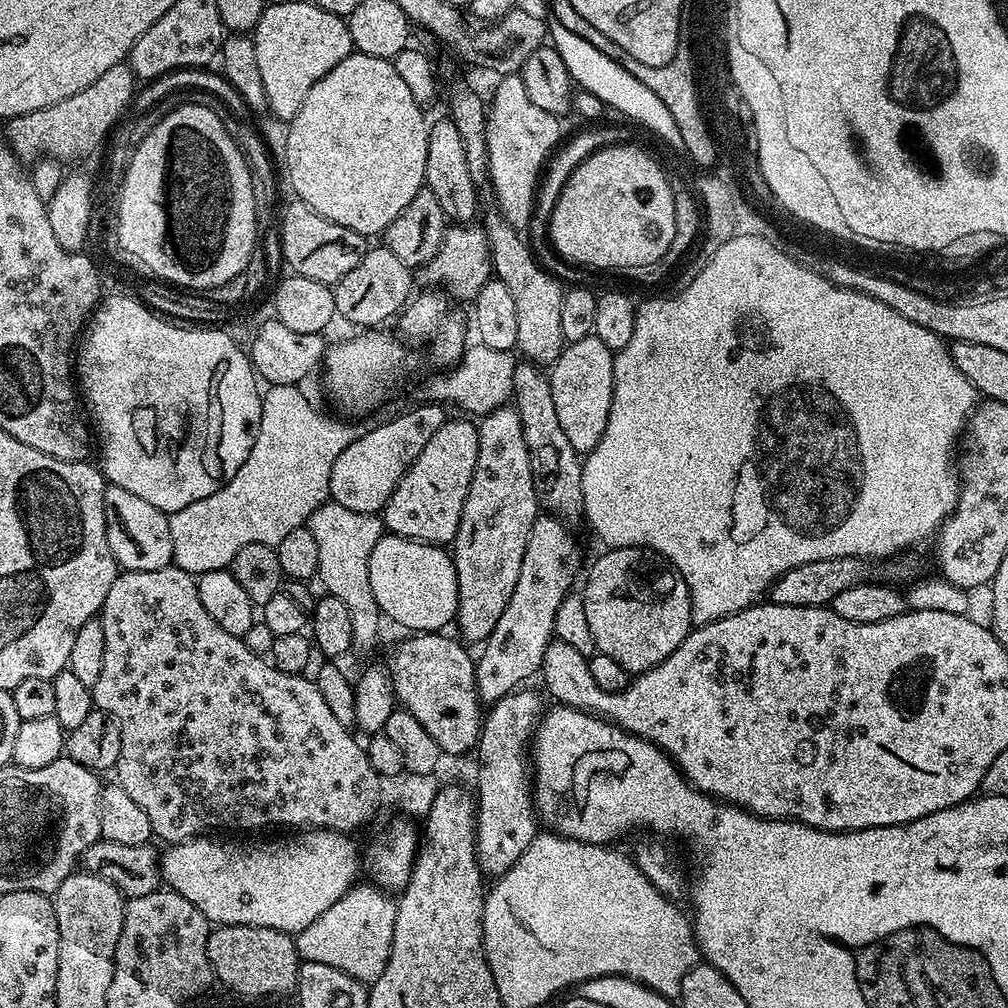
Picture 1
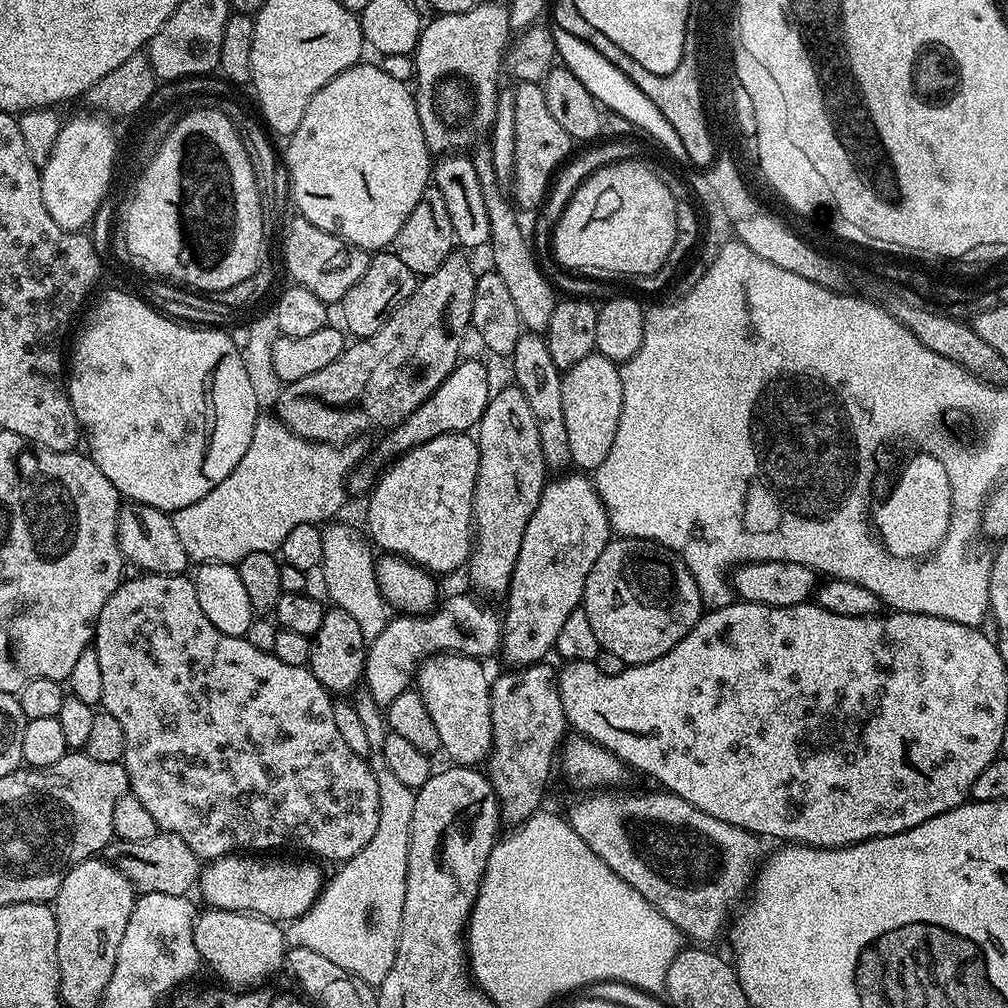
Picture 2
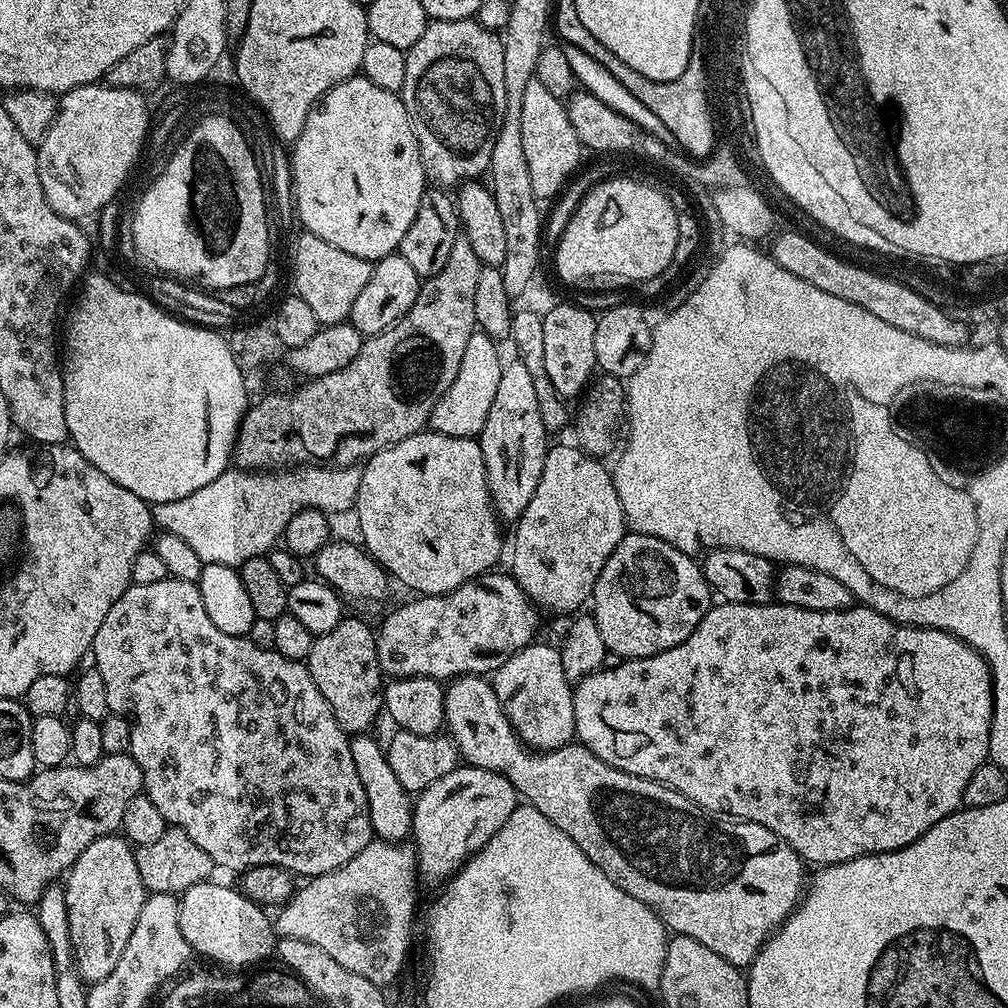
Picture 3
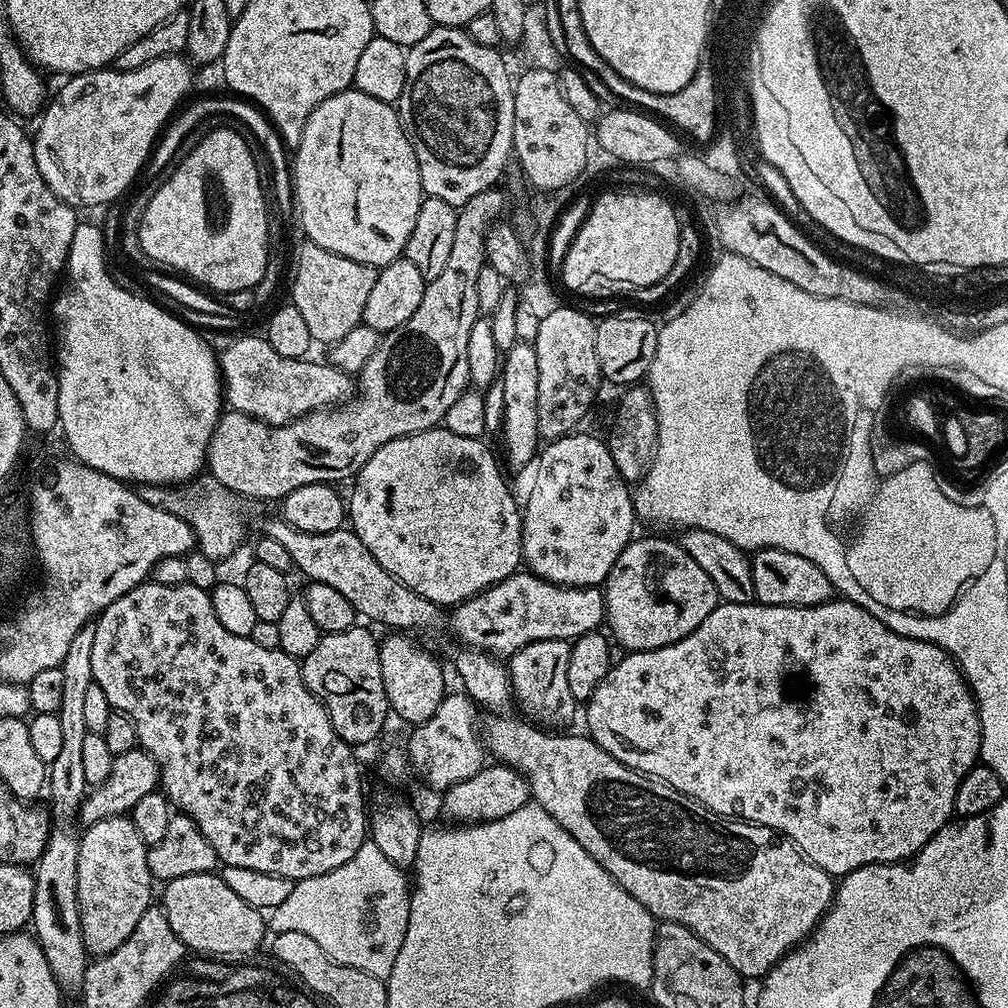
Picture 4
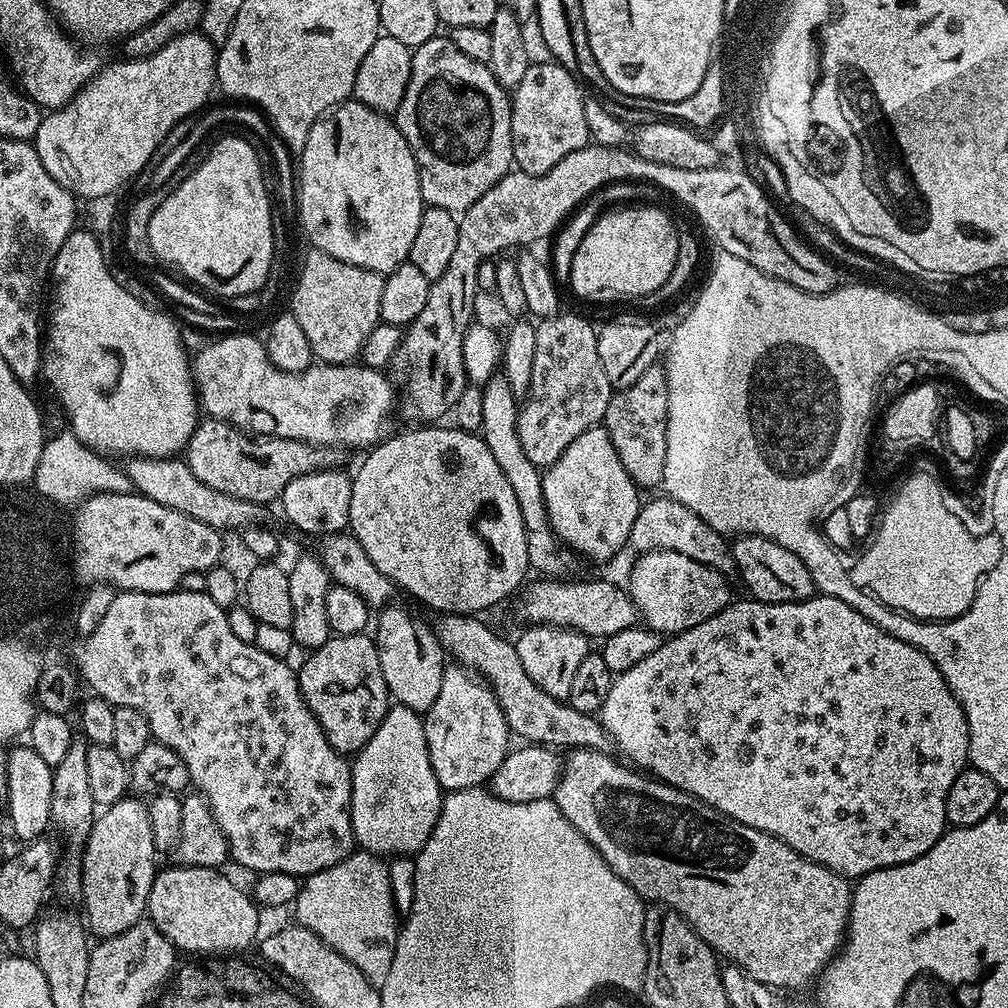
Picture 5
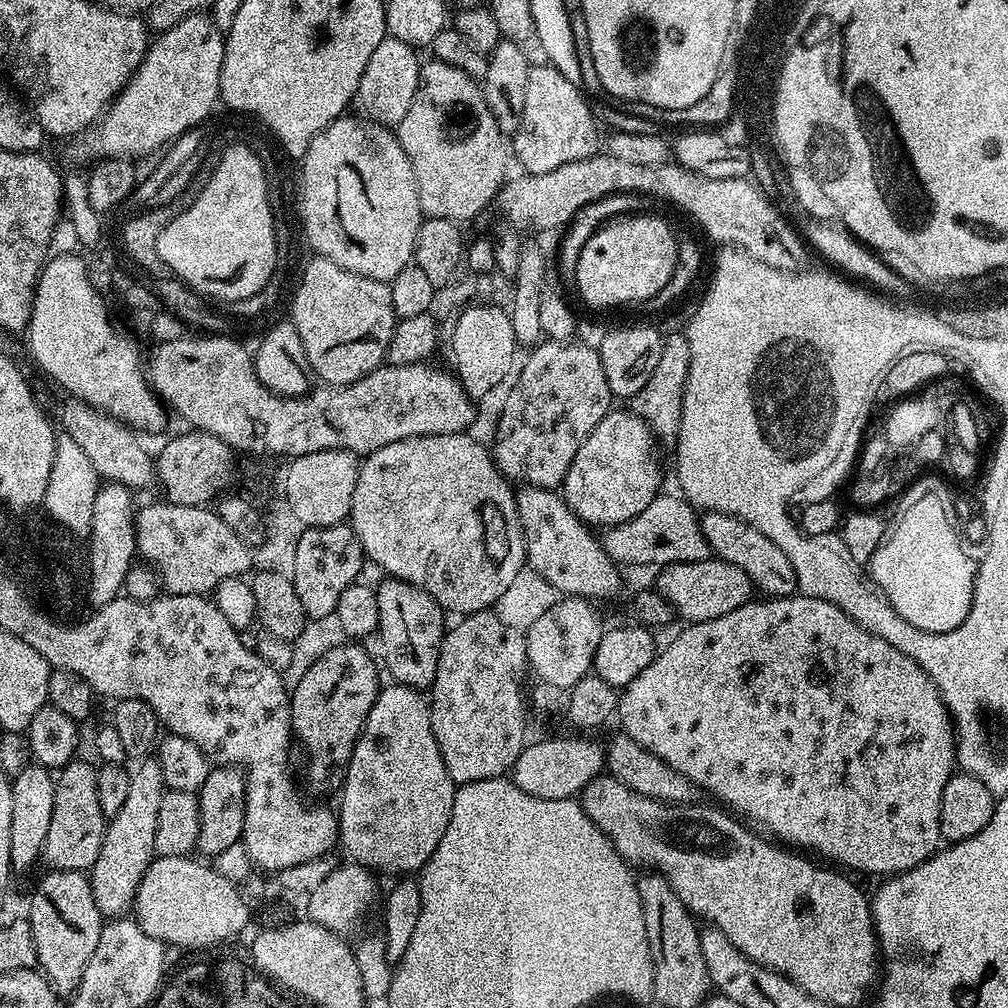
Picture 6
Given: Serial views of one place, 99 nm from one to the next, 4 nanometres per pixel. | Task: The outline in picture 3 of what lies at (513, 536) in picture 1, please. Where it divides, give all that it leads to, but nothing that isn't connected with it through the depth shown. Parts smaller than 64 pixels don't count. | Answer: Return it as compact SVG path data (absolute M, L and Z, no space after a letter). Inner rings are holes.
M512 358L503 365L494 402L478 437L482 458L486 462L492 503L501 521L519 520L522 510L530 506L530 498L534 498L534 490L538 490L538 478L542 478L544 459L550 447L548 436L549 429L544 427L538 410L538 394L534 394L534 378L519 358Z

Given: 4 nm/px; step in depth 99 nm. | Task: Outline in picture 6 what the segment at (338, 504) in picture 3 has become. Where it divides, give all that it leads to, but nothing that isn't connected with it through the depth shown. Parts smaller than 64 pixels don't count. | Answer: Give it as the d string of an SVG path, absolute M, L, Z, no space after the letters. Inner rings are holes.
M67 434L57 435L54 466L50 466L50 478L46 482L43 511L48 511L63 531L76 538L87 538L92 534L94 498L101 487L102 477L94 470L94 462L86 458L82 446Z

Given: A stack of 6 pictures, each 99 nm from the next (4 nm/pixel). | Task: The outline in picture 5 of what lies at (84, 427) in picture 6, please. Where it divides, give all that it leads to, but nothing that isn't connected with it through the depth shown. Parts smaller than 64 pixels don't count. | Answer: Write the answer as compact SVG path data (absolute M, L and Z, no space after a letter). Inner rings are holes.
M134 456L127 461L126 471L133 489L139 495L150 498L162 506L170 506L170 510L190 514L190 518L198 518L198 522L206 522L206 526L211 528L243 530L252 525L265 523L265 505L234 498L234 494L222 494L214 490L214 486L206 486L206 482L198 482L198 478L194 478L190 470L187 459Z

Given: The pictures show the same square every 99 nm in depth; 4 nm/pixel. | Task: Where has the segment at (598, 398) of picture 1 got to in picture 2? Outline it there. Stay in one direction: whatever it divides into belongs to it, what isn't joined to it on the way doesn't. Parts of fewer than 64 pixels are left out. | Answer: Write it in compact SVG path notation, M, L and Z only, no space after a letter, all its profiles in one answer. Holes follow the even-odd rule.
M591 352L582 362L563 373L562 410L566 414L566 435L570 437L570 458L580 470L595 470L606 462L610 446L614 446L614 434L618 434L618 418L622 418L622 378L617 361L606 358L600 352Z

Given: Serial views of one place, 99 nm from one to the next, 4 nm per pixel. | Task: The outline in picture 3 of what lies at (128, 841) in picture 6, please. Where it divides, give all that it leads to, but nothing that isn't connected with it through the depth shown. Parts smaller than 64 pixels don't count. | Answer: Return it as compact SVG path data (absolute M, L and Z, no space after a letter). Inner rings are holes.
M123 835L99 836L68 869L62 884L66 894L66 910L70 914L70 946L74 950L74 962L85 985L102 982L118 966L134 922L142 914L146 889L142 874L138 874L138 862L133 845Z

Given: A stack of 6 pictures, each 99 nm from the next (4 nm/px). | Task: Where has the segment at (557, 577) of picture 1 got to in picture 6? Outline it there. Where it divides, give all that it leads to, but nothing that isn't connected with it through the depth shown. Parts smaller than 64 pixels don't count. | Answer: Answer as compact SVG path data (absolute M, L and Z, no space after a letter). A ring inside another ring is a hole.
M609 410L602 422L590 430L586 442L574 454L574 462L570 462L570 470L566 470L566 478L562 485L562 497L568 504L573 514L588 526L597 524L600 530L607 530L614 524L621 524L646 510L650 502L661 491L660 488L660 464L656 461L656 448L658 441L652 435L652 431L630 410L616 412Z

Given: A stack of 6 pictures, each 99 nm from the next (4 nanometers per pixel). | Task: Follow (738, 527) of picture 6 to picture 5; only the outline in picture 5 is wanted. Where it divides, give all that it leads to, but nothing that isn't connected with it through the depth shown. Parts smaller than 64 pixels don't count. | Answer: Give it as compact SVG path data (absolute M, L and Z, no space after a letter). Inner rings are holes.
M739 535L731 541L732 562L735 571L740 571L740 580L748 587L747 595L754 600L767 604L789 604L799 600L808 600L816 592L814 578L798 554L790 554L786 546L778 546L770 538Z

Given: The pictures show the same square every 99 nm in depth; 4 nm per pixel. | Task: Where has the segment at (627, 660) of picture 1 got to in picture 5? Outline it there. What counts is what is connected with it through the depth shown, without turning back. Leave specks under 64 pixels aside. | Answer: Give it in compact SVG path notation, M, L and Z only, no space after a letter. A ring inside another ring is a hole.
M654 550L635 557L636 565L628 576L626 591L632 597L634 606L642 621L643 627L653 628L661 634L675 634L685 632L698 622L706 622L706 618L714 618L714 614L721 612L733 599L728 589L729 577L716 568L702 566L702 562L694 562L694 558L686 558L686 554L678 554L674 550Z

